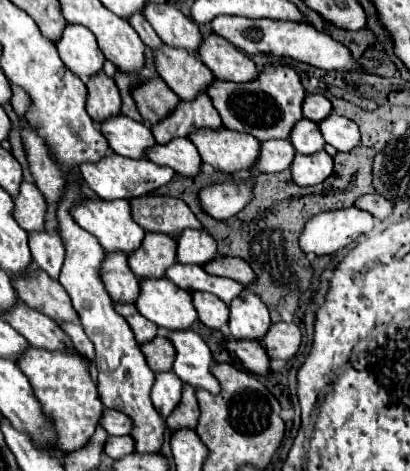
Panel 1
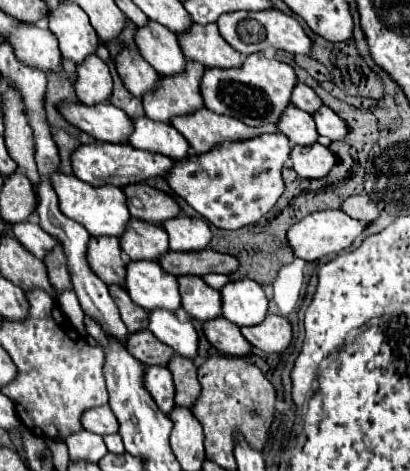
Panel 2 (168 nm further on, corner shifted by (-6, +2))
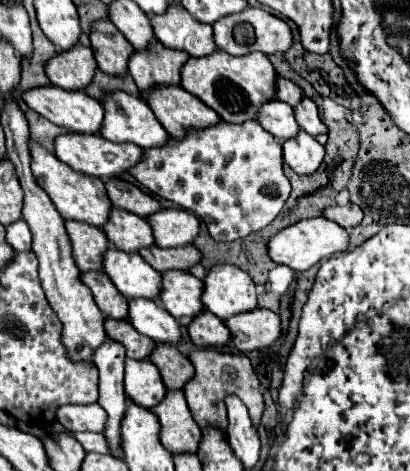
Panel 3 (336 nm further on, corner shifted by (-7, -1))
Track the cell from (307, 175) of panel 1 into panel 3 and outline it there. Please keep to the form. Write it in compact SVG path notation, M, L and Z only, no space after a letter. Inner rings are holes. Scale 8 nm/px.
M301 132L297 138L291 138L283 144L283 158L293 168L293 172L307 176L317 172L323 164L325 148L311 138L307 132Z

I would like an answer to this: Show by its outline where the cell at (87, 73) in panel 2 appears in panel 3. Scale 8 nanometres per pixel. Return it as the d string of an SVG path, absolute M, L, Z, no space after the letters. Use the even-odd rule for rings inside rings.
M77 44L71 50L59 52L47 62L49 80L63 90L85 90L97 72L97 60L93 50Z

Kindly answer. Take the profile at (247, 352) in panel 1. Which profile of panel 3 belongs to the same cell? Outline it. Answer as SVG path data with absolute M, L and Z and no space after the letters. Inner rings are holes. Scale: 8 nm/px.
M201 312L189 326L189 336L197 346L207 346L207 348L219 348L227 346L231 340L231 332L223 320L219 320L211 312Z

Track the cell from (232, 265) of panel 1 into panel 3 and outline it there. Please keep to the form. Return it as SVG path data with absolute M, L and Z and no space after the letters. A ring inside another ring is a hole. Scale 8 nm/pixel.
M183 246L183 248L145 248L139 252L145 262L149 262L155 270L159 272L169 272L169 270L183 270L189 272L191 266L199 264L201 256L195 246Z

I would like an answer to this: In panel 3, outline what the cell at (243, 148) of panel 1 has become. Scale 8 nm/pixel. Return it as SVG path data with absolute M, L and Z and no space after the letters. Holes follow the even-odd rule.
M157 86L145 96L145 102L163 128L177 140L183 140L189 130L203 130L221 122L215 110L207 108L207 104L181 86Z

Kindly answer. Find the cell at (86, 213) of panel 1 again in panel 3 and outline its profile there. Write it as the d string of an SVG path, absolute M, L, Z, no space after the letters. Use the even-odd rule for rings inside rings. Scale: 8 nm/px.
M31 140L31 168L33 168L33 176L37 184L49 194L57 212L63 216L63 220L77 220L77 222L85 222L97 228L101 228L107 222L107 216L111 214L113 204L107 196L105 184L99 178L73 172L67 164L57 160L57 156L47 152L43 146L39 146L33 140Z

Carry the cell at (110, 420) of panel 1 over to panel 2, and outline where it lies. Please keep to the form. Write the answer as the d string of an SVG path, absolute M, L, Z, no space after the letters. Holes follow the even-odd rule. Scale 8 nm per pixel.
M100 405L100 407L86 409L80 417L80 423L86 431L92 431L96 435L118 433L118 421L116 421L110 405Z

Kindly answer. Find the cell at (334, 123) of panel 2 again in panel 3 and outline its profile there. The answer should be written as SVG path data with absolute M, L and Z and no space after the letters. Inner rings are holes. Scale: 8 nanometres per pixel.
M303 98L299 106L295 106L295 118L299 122L299 126L311 134L311 136L317 136L317 134L327 134L327 126L319 114L319 108L313 100L309 98Z

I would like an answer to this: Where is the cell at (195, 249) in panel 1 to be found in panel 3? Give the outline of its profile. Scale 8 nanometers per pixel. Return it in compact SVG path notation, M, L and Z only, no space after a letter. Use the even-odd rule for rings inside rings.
M167 208L149 216L147 222L153 228L155 244L159 248L189 246L191 240L195 240L199 234L199 220L187 210Z

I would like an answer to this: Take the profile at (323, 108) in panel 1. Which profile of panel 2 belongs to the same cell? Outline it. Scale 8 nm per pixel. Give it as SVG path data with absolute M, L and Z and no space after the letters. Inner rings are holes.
M296 83L290 101L292 101L292 105L296 105L298 109L308 111L308 113L314 113L314 109L318 109L318 105L322 105L320 97L304 83Z

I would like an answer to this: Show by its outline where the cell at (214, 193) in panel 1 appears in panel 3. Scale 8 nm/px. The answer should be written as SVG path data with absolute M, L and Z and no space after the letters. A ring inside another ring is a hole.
M221 122L199 132L189 132L185 140L171 138L163 148L145 150L145 160L131 168L129 174L133 174L151 194L171 200L201 218L215 240L231 242L265 228L281 212L285 200L289 198L291 186L283 174L281 154L281 142L263 130L259 122L247 122L239 126Z

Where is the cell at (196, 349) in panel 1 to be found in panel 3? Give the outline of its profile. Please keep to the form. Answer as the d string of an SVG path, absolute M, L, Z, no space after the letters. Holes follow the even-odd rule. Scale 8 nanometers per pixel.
M129 300L129 320L137 332L159 344L181 342L177 320L157 300Z

